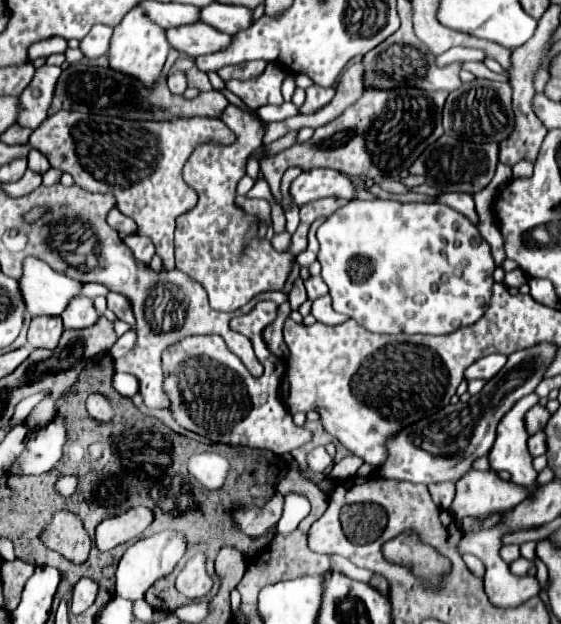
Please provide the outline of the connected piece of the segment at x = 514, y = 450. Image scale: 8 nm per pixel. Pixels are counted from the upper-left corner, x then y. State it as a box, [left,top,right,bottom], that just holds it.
[489,394,539,498]

